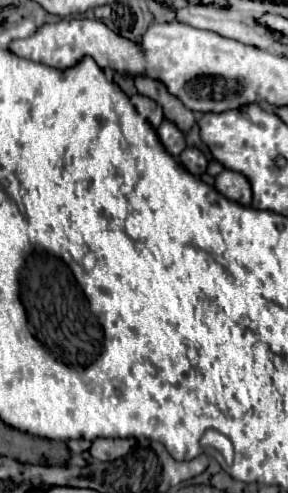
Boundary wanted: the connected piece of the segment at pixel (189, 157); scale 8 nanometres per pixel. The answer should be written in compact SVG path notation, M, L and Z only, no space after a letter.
M187 147L181 155L179 161L183 163L183 167L193 173L195 177L201 177L207 171L207 157L201 153L201 149L197 147Z

